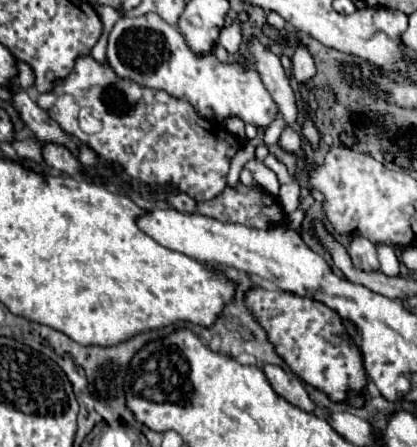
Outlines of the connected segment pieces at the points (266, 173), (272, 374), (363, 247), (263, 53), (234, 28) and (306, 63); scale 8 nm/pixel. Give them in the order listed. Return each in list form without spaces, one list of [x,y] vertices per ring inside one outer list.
[[[251,159],[245,167],[251,171],[251,175],[253,175],[253,179],[255,179],[255,183],[259,187],[263,187],[271,195],[277,195],[279,193],[279,179],[277,179],[277,175],[269,167],[263,165],[263,161]]]
[[[265,365],[263,371],[265,371],[265,375],[267,375],[267,379],[277,395],[281,395],[283,399],[287,399],[289,403],[293,403],[295,407],[299,407],[307,413],[315,411],[315,403],[309,399],[309,393],[305,391],[299,377],[287,373],[279,365]]]
[[[365,237],[351,239],[349,257],[351,257],[355,269],[361,269],[361,271],[377,271],[379,269],[377,247],[371,241],[367,241]]]
[[[255,37],[249,41],[249,51],[255,57],[255,69],[261,75],[261,81],[267,87],[267,91],[271,93],[273,101],[277,103],[279,113],[283,115],[283,119],[289,125],[293,125],[297,121],[299,107],[297,107],[295,93],[289,85],[289,79],[283,71],[279,57],[273,55],[267,47],[263,47]]]
[[[241,11],[237,15],[237,19],[233,19],[233,23],[229,27],[223,27],[221,29],[221,35],[219,35],[219,45],[223,45],[229,53],[237,53],[239,47],[241,47],[241,41],[243,41],[243,23],[249,19],[249,15],[245,11]]]
[[[299,45],[295,49],[295,55],[293,55],[293,73],[295,73],[299,83],[305,83],[307,79],[311,79],[315,75],[313,57],[311,57],[311,53],[309,53],[309,49],[305,45]]]

